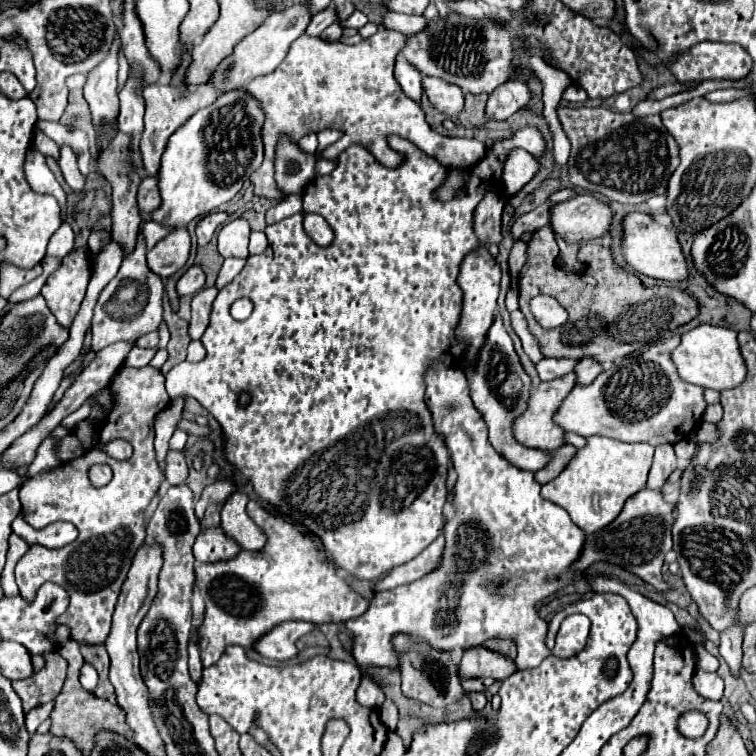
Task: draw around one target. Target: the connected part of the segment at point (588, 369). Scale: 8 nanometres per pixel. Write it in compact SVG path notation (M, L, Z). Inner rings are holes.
M580 359L578 365L574 367L574 375L576 375L576 383L578 385L586 385L586 383L592 383L598 373L602 371L600 363L594 363L594 359Z

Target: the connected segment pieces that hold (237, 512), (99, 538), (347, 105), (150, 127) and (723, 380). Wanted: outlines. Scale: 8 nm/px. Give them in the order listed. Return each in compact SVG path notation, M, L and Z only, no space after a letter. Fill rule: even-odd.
M235 492L222 507L220 525L226 535L232 535L232 539L240 545L240 549L258 551L264 547L266 537L262 537L260 529L246 515L246 505L249 500L245 493Z
M122 365L120 369L116 369L116 373L110 379L110 391L114 397L114 407L108 413L104 427L100 429L100 444L98 446L103 446L111 440L118 439L118 441L108 443L106 451L103 451L102 447L94 447L98 443L98 431L88 421L82 421L76 425L74 433L78 437L82 437L82 443L88 449L88 453L74 459L74 461L68 461L60 467L40 471L38 475L34 475L30 481L26 481L20 487L20 503L22 503L22 509L26 513L26 521L34 529L44 529L46 525L56 521L70 521L80 531L78 541L74 541L62 549L48 549L42 545L30 545L26 555L16 565L16 583L20 587L20 595L28 603L34 601L36 591L48 581L66 589L66 593L70 595L70 605L68 605L68 611L56 619L56 625L66 625L70 629L70 639L74 639L80 645L102 645L106 641L106 637L110 633L112 613L114 613L114 607L116 607L116 601L120 595L120 587L126 579L126 573L130 569L130 563L132 563L138 547L144 543L144 509L152 501L152 497L156 495L156 491L162 483L162 471L158 469L156 455L154 455L154 419L170 401L166 389L164 389L162 371L152 367L152 365L144 365L144 367ZM94 463L108 463L112 467L114 477L108 485L94 487L90 483L88 467Z
M380 29L376 35L364 39L360 45L346 45L346 43L326 43L316 37L300 35L286 59L272 71L270 75L254 79L250 85L246 85L246 91L260 103L260 109L264 113L264 125L262 125L262 143L264 143L264 163L260 169L256 169L250 175L250 183L254 185L254 195L268 197L268 199L282 199L284 195L276 189L274 183L274 143L282 133L288 133L296 141L308 133L318 133L322 129L340 129L343 136L336 143L328 146L321 156L324 159L336 160L338 156L350 145L362 145L366 147L378 163L386 165L386 145L388 135L400 135L408 141L412 141L420 151L426 151L426 155L434 157L444 167L468 167L476 165L482 159L482 153L486 153L486 145L476 139L452 139L444 137L430 129L430 125L424 119L424 111L418 103L414 103L404 91L400 89L396 77L394 77L394 65L398 53L404 49L404 35L390 29Z
M148 85L144 89L144 103L146 103L146 113L144 113L144 145L142 145L142 159L144 159L144 169L152 175L158 173L158 163L160 157L166 149L166 143L170 139L170 135L182 127L198 109L208 107L216 101L218 93L214 91L214 87L210 85L198 85L192 91L182 91L178 87L172 85Z
M698 325L682 335L682 343L672 351L672 363L678 369L682 381L700 385L704 389L730 389L738 387L746 377L746 365L742 363L742 355L738 355L736 331L728 327L716 325Z

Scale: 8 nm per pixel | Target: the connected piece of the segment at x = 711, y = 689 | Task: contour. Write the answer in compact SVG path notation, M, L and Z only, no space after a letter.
M696 669L692 683L694 683L694 689L696 689L702 697L714 699L714 701L722 699L724 683L722 683L722 679L720 679L716 673L706 673L706 671L702 671L702 669Z

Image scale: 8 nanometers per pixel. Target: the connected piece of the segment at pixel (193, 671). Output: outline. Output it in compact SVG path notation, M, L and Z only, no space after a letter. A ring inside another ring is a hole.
M192 637L192 643L190 643L188 651L190 651L190 661L188 661L190 677L194 679L196 685L200 685L200 681L202 681L202 663L200 663L200 655L198 655L198 649L196 649L196 637Z

